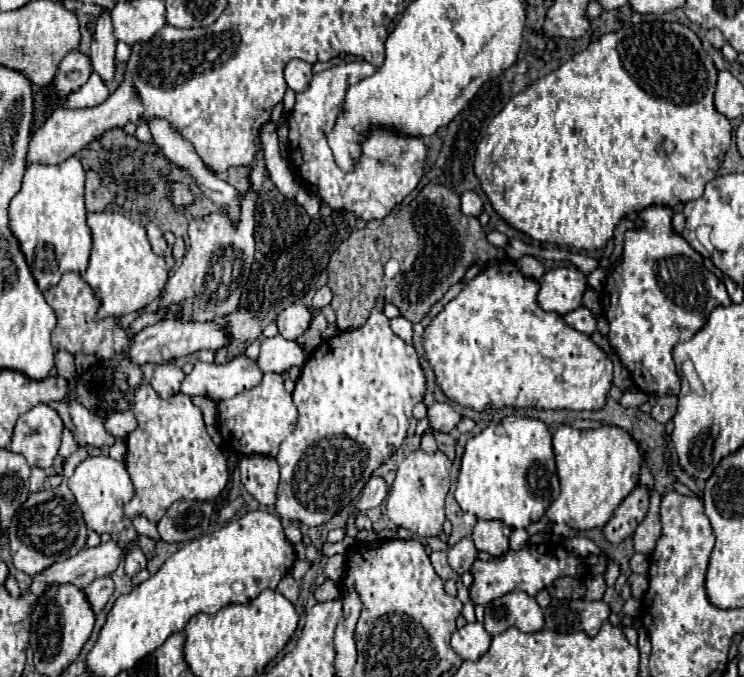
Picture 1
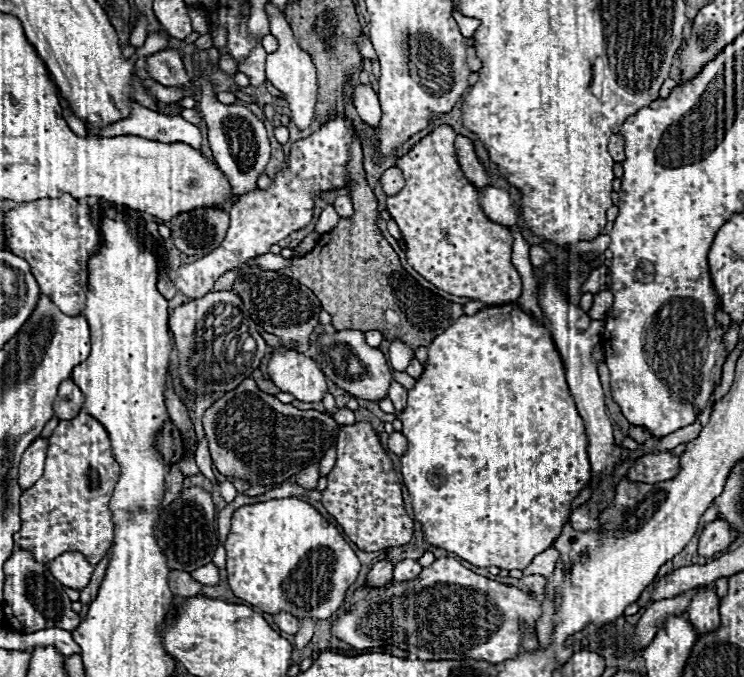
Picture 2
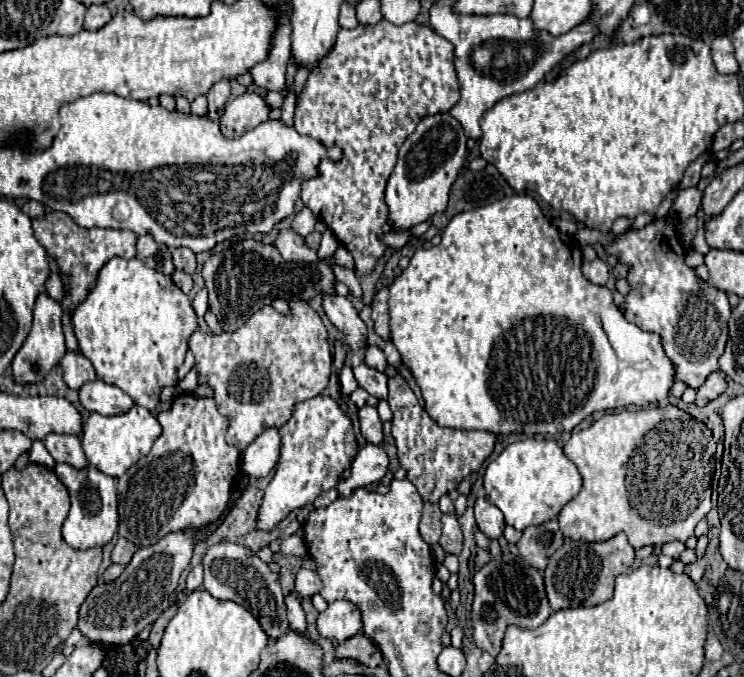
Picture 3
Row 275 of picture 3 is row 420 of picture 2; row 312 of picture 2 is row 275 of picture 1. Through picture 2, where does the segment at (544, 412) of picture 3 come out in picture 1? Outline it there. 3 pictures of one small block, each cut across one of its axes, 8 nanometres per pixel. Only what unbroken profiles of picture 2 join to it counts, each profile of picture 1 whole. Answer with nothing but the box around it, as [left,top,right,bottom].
[422,258,612,412]

